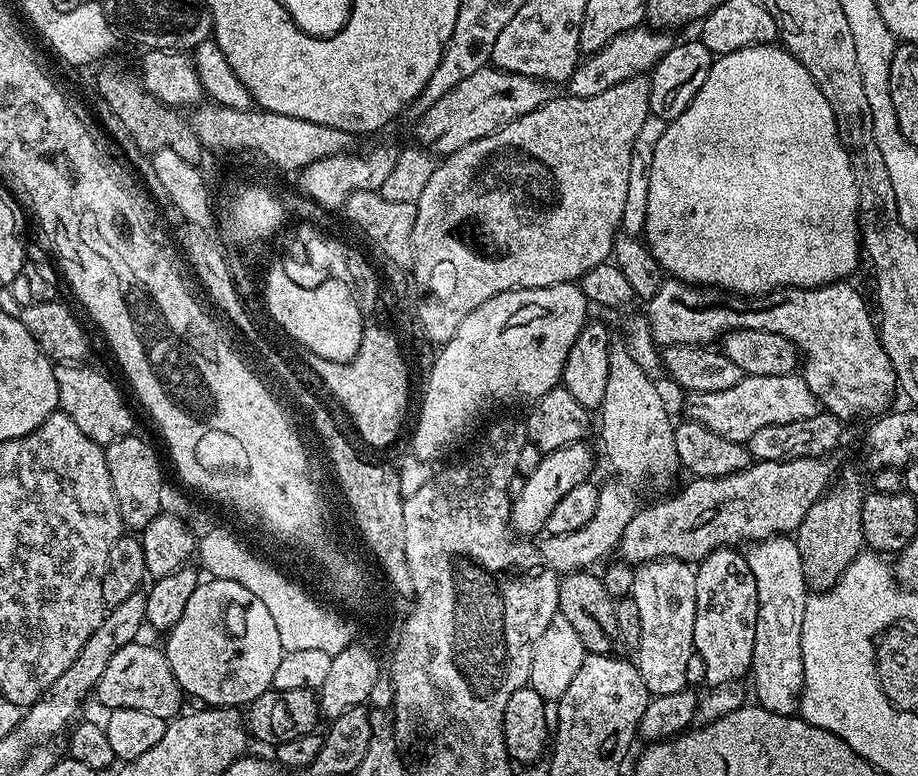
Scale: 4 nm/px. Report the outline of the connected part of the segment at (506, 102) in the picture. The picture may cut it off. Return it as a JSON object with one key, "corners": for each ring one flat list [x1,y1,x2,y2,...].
{"corners":[[495,66,474,70,474,74,442,94,434,106,423,109,421,116,424,117,416,124,416,136,421,140,417,141,425,149,434,150,437,157,447,157,460,147,486,138,504,129,510,122,522,118,522,114,530,114,542,106,550,96,547,90,545,81,532,76,506,72]]}

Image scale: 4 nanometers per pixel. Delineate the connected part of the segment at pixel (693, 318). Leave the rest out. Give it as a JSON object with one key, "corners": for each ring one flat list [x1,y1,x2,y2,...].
{"corners":[[666,278,660,284,658,294,654,294,646,301,646,315,648,318,648,329,652,332,652,337,655,338,657,345,667,346,670,344,703,344,711,345,713,342,719,341,727,332,733,332,739,328,746,330,770,330,774,334,782,334,782,338,786,338,797,348,801,353,808,355,808,361,803,361,802,372,806,377,810,390,814,394,817,405,823,411,836,416,841,422,848,422,855,416,868,416,867,418,875,418,887,411,892,400,892,395,897,395,898,385,896,375,894,374,894,366,890,362,890,358,886,358,886,350,880,341,880,334,877,325,874,323,874,316,868,313,868,304,864,301,864,296,855,288,854,285,848,284,852,282,837,282,834,284,823,284,817,288,778,288,774,292,766,292,755,298,738,298,737,293,726,292,718,288,709,288,707,286,697,286,687,280,678,280,675,278]]}

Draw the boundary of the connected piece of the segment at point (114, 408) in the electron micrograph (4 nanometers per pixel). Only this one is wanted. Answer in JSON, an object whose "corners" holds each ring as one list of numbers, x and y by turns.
{"corners":[[60,362,54,367,54,378,60,391,59,411,65,412,95,444,107,446,118,438,133,435,132,412,124,401,122,393,108,376,103,376,96,368,84,368,80,362]]}

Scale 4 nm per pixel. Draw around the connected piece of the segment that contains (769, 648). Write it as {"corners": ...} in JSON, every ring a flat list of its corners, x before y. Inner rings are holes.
{"corners":[[777,534,757,540,747,549,750,574,758,586,758,626,754,630,754,658,750,669,750,681,756,691,755,703,761,708,783,716,793,715,800,706,800,692,804,689,802,670,802,618,806,614,806,602,810,589,802,574,802,557,798,555,795,539,788,534]]}

